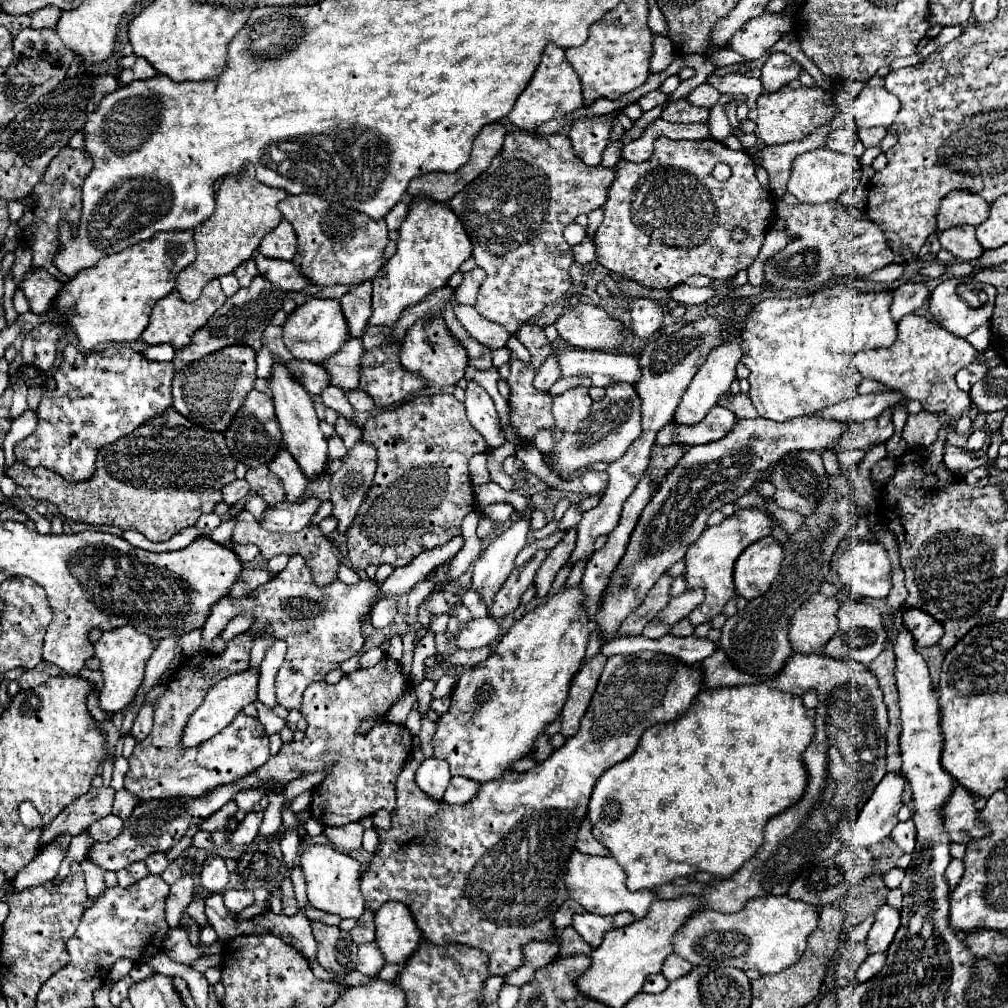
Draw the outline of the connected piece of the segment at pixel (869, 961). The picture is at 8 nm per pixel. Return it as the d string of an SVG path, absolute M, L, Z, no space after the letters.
M885 952L883 954L869 954L857 970L857 982L867 982L871 976L875 976L883 968L885 958L887 958Z

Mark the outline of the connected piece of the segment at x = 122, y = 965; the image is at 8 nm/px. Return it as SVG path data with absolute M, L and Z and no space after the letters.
M119 960L119 964L115 964L113 970L109 972L109 978L111 978L109 982L115 984L115 980L121 980L121 976L127 976L131 968L133 968L133 962L131 960Z

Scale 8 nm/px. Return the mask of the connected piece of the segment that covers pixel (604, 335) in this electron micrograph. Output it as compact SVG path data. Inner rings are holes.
M585 302L559 316L555 328L563 340L581 348L619 350L625 340L625 328L619 320L613 320L603 308Z

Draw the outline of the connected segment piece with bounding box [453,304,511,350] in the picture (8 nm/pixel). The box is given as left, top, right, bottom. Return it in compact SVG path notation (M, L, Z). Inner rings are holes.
M457 304L453 306L453 312L459 318L459 322L465 326L465 330L489 350L503 348L511 338L511 334L501 324L493 324L491 320L485 320L473 306Z

